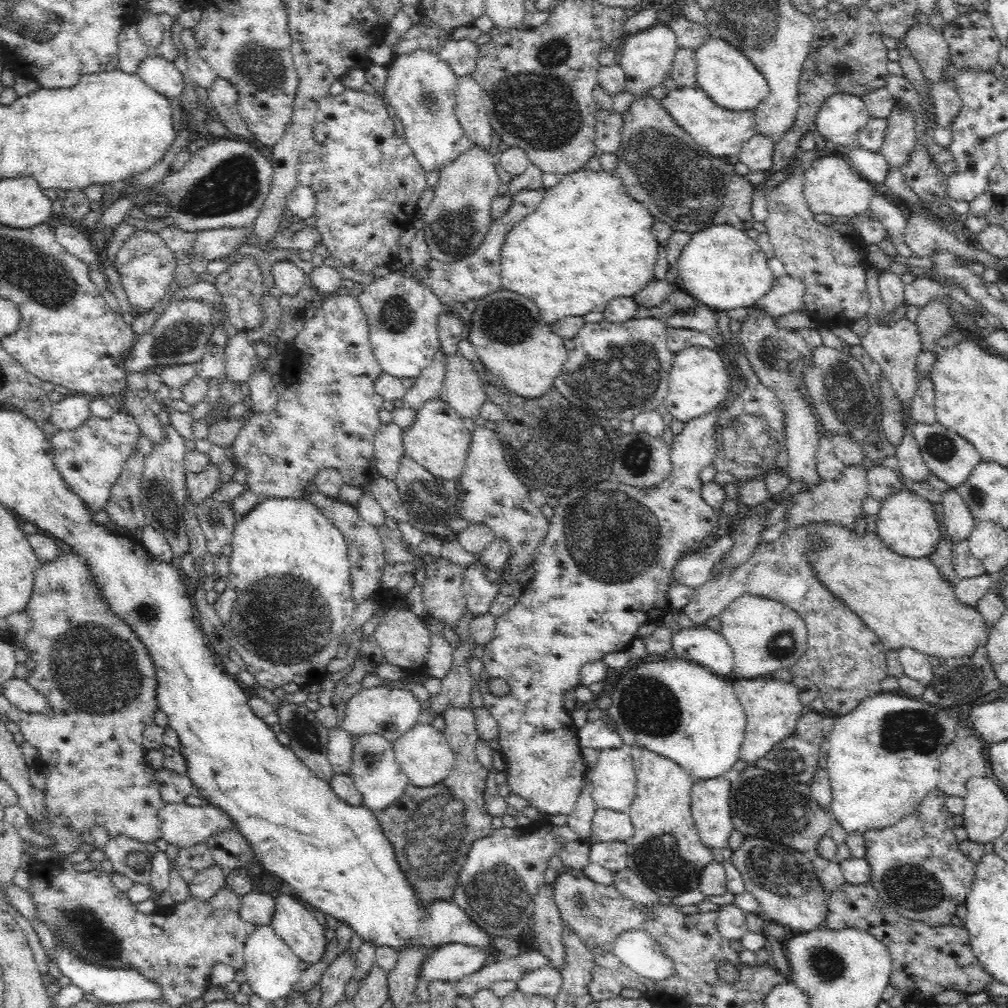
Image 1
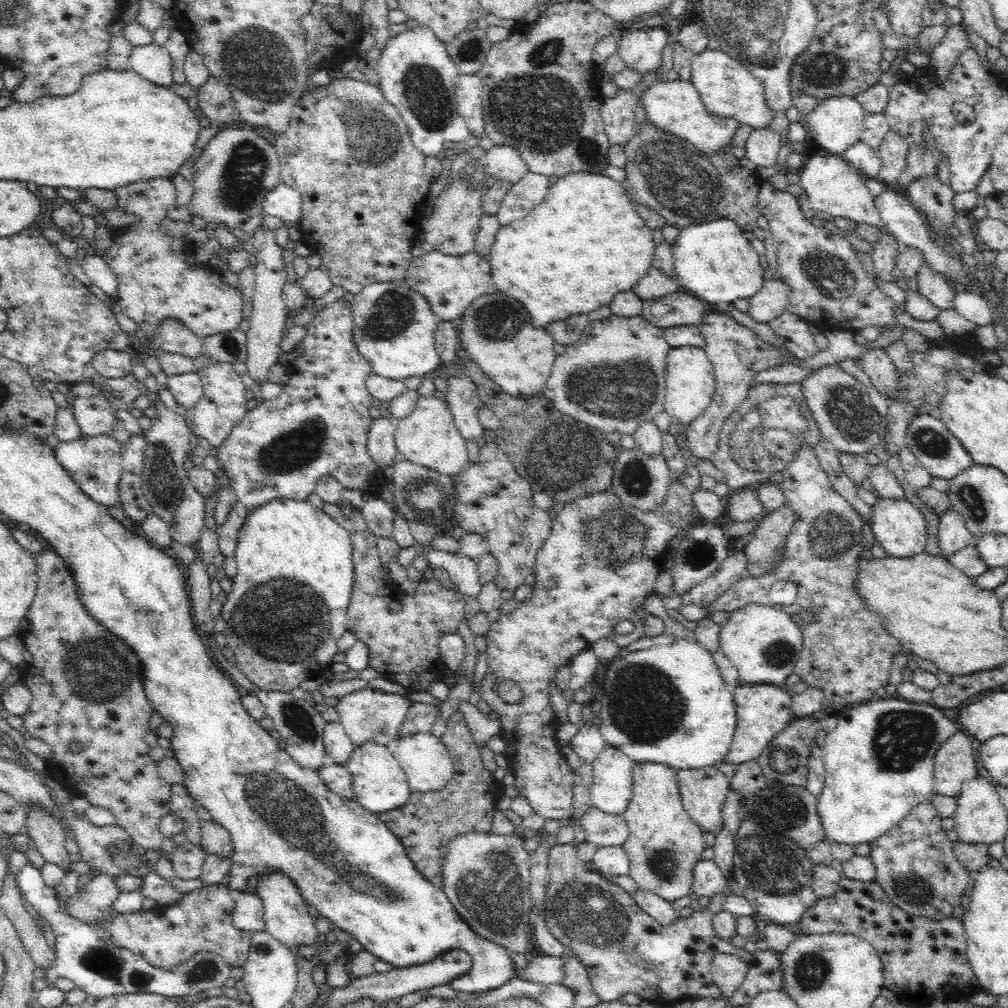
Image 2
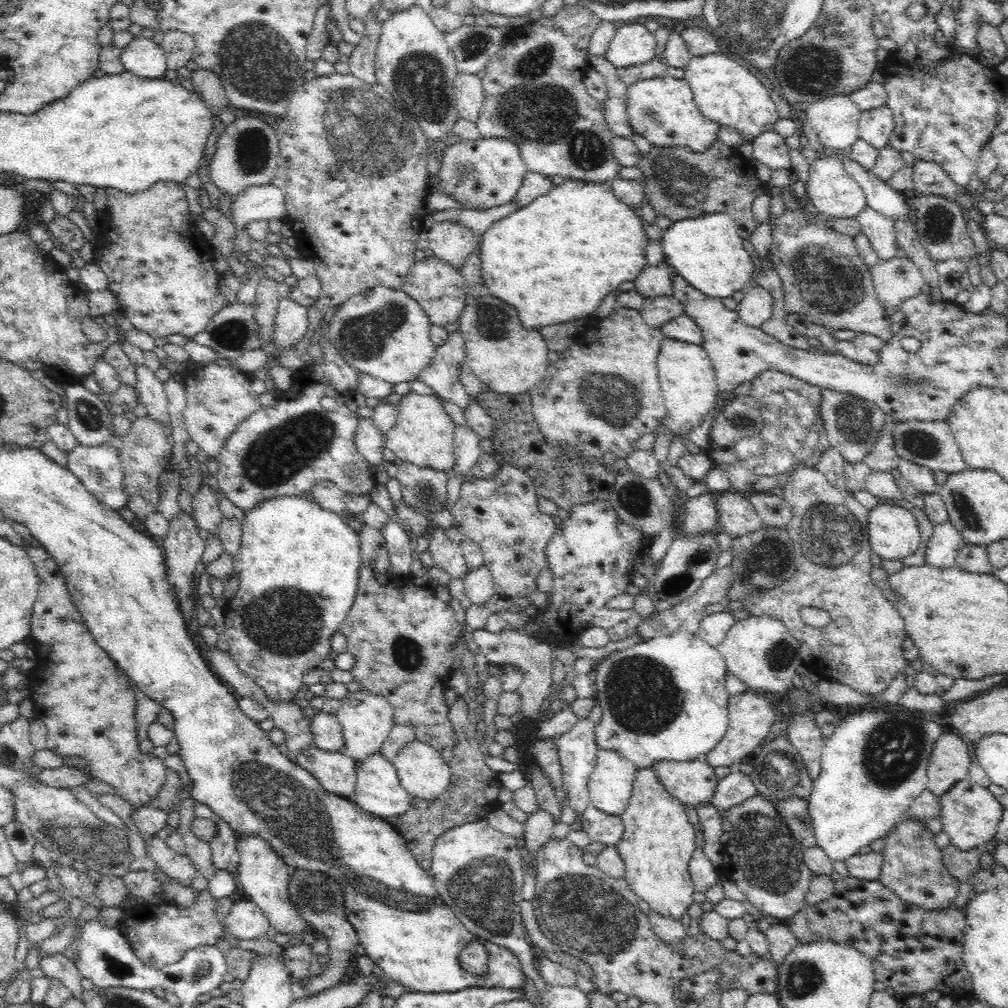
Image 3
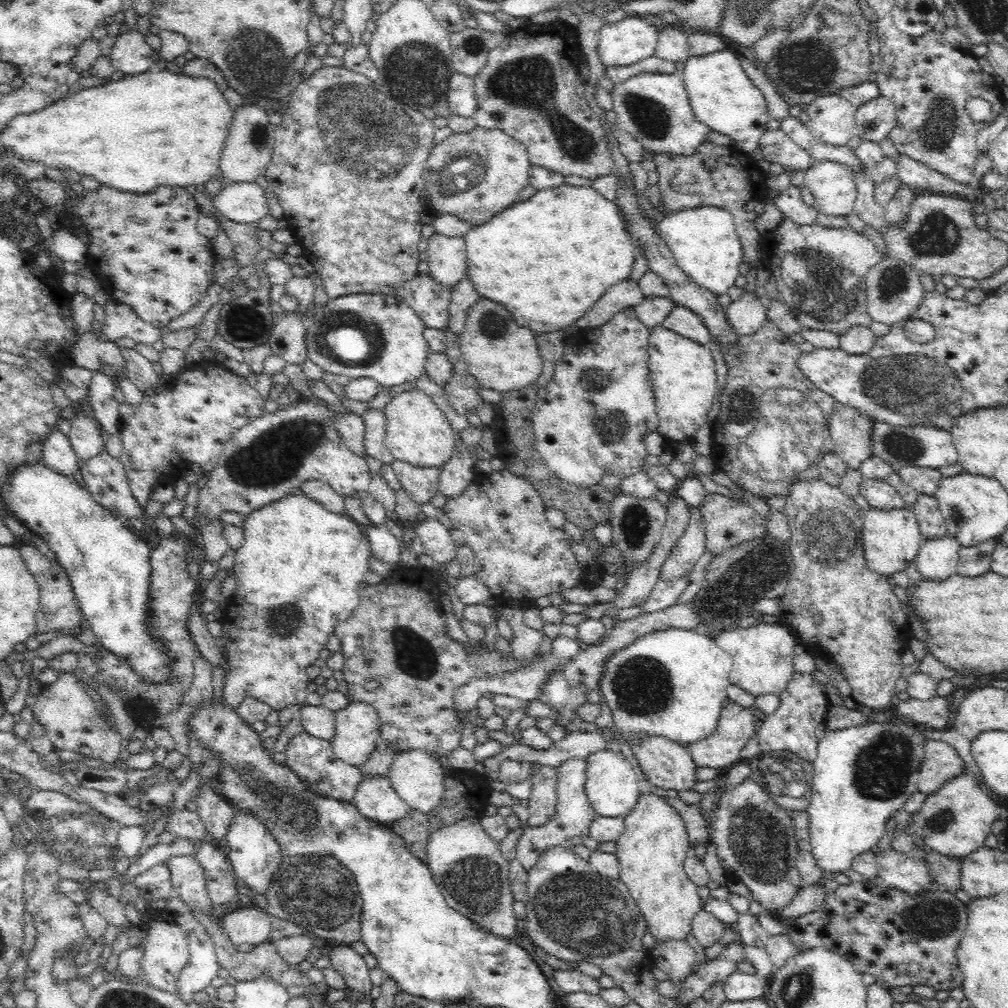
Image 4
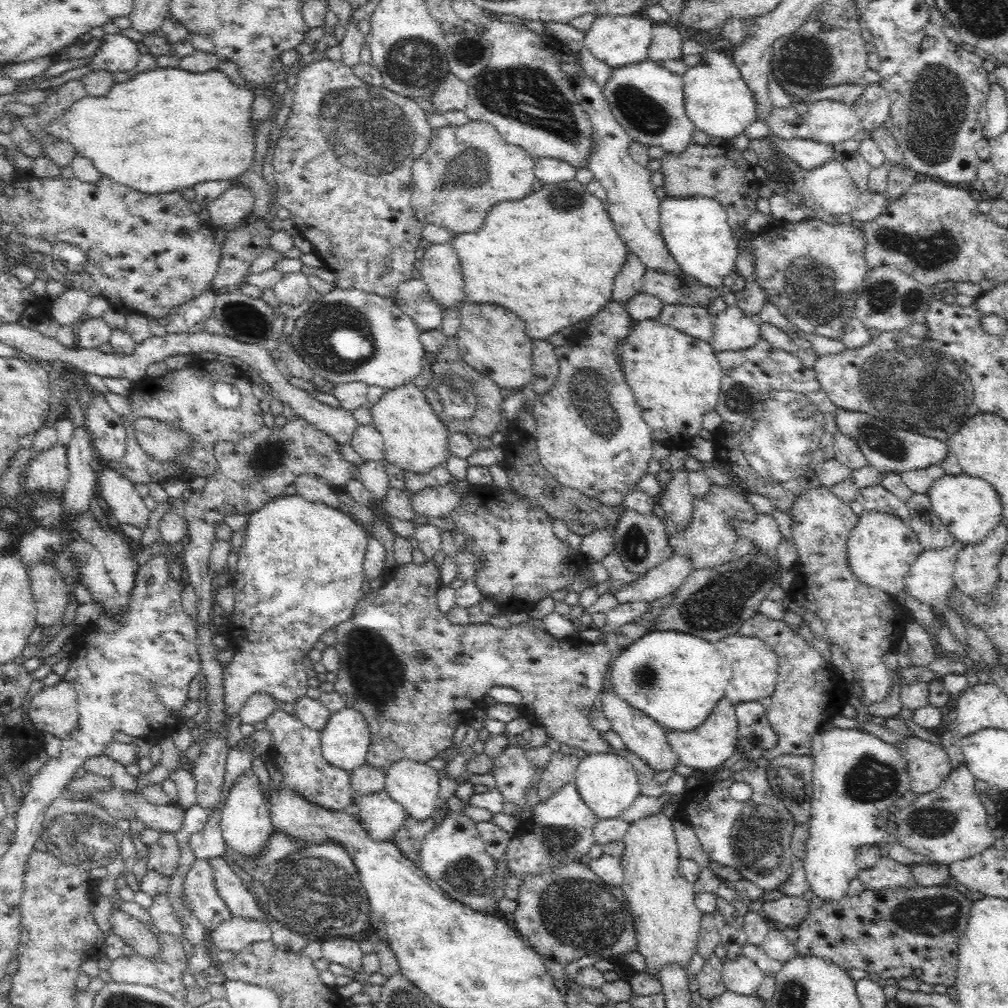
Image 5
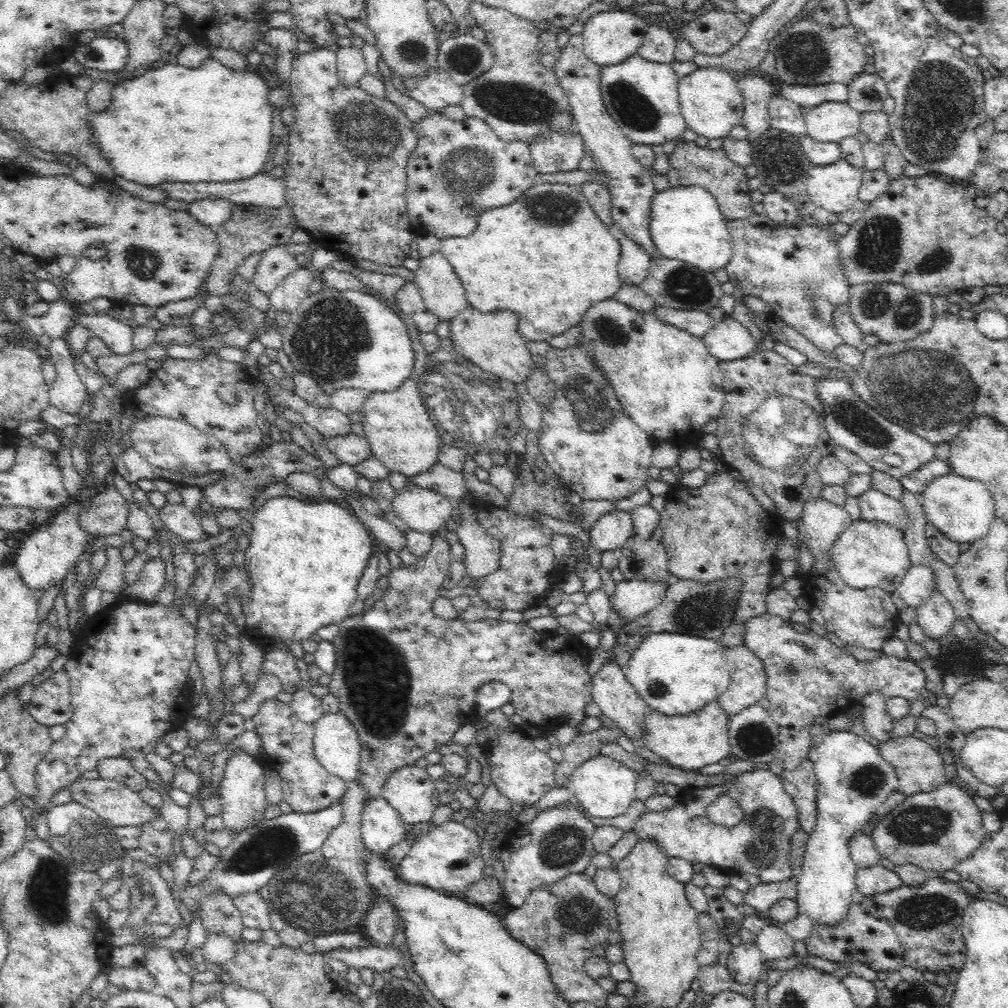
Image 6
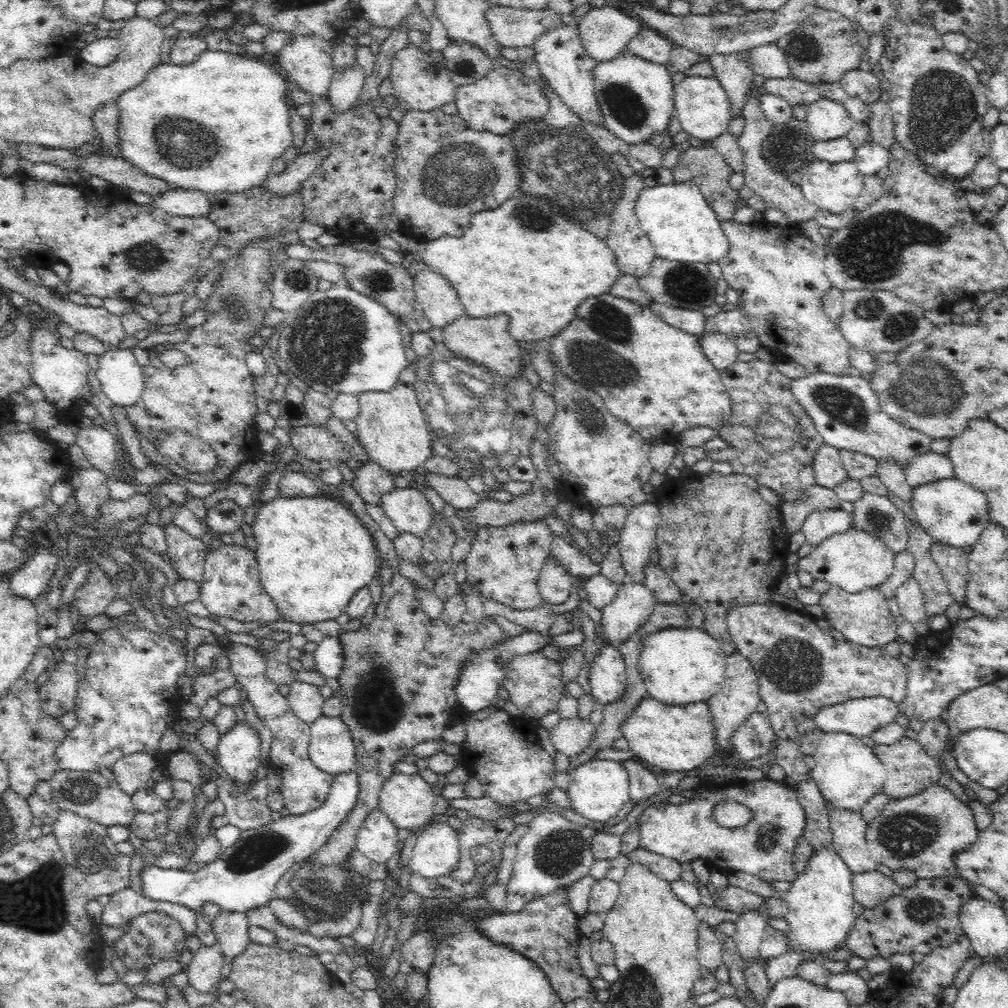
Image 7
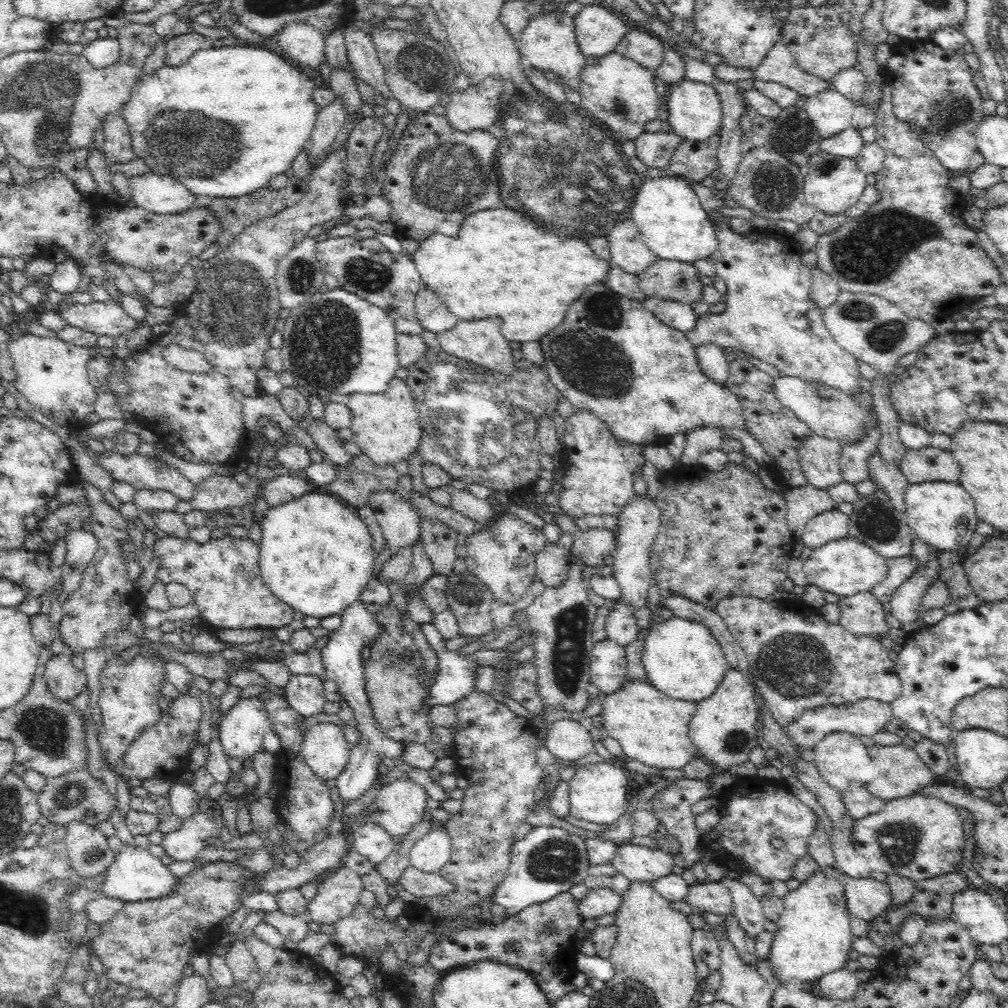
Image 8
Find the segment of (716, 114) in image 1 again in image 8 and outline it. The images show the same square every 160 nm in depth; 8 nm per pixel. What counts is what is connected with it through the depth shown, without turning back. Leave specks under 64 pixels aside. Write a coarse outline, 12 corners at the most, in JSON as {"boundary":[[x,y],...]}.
{"boundary":[[584,58],[580,105],[619,142],[657,118],[654,70]]}

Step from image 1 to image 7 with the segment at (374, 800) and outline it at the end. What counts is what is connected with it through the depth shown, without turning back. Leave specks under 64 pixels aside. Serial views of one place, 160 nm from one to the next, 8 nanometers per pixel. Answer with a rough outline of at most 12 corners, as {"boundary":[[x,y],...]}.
{"boundary":[[374,809],[355,852],[384,865],[397,853],[394,823]]}

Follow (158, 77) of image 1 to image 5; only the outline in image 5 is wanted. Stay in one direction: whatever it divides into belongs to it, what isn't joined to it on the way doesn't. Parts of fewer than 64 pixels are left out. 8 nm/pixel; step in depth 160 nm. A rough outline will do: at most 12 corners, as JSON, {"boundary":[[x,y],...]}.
{"boundary":[[105,34],[94,71],[130,72],[140,52],[134,41]]}

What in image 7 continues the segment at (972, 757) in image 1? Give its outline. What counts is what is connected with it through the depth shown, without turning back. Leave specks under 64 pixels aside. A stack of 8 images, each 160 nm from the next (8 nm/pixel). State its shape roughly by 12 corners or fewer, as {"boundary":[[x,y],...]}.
{"boundary":[[903,737],[872,750],[885,769],[892,799],[939,782],[940,763]]}

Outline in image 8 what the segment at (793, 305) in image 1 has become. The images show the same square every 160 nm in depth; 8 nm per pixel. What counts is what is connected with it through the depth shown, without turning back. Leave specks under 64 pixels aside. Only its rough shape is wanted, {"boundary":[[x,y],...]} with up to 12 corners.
{"boundary":[[719,346],[695,347],[700,371],[708,380],[724,385],[730,359]]}

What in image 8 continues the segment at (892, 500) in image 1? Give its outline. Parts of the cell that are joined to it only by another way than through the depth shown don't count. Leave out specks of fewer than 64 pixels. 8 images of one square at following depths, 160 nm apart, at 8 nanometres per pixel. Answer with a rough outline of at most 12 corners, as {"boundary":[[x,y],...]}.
{"boundary":[[850,537],[814,548],[808,585],[840,597],[871,591],[886,559]]}

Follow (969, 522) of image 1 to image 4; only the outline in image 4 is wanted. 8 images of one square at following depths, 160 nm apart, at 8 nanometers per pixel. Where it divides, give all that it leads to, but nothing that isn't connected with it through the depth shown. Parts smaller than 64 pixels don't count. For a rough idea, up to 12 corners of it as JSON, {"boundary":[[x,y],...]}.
{"boundary":[[950,535],[925,540],[914,560],[922,579],[957,572],[962,546]]}

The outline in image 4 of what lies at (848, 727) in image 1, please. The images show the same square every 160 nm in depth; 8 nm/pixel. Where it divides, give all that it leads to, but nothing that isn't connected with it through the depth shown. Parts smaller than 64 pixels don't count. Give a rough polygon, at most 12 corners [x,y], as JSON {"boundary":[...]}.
{"boundary":[[906,724],[827,729],[809,842],[823,880],[876,849],[918,791]]}

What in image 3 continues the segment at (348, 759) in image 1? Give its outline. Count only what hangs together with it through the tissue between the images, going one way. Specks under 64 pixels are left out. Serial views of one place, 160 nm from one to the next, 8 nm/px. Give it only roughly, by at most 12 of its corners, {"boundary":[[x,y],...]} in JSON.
{"boundary":[[324,710],[311,719],[310,733],[316,747],[342,751],[342,728]]}

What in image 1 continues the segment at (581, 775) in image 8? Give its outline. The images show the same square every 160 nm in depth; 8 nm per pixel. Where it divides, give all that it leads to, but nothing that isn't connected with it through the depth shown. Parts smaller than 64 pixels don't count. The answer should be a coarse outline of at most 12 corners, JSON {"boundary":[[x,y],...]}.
{"boundary":[[600,751],[591,776],[598,809],[629,812],[631,753]]}

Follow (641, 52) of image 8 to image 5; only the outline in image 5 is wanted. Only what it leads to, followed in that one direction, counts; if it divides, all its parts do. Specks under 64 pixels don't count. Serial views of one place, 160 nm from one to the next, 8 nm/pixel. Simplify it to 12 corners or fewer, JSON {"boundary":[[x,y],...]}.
{"boundary":[[654,24],[646,54],[655,63],[681,60],[682,35]]}

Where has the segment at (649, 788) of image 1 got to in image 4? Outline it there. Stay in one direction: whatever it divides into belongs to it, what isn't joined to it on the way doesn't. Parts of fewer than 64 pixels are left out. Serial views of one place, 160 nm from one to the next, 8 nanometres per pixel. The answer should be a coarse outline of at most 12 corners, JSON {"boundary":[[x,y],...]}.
{"boundary":[[641,794],[616,842],[656,945],[686,941],[701,909],[680,813]]}

